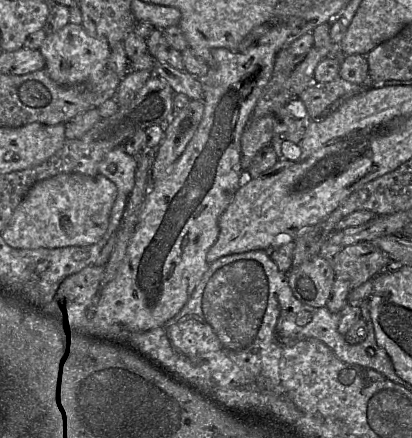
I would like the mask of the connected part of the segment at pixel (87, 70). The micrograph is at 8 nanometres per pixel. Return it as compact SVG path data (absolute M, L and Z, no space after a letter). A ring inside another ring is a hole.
M72 23L48 34L39 51L45 59L44 70L60 85L75 85L89 79L98 79L108 67L110 57L110 46L106 40L90 36L81 24Z

